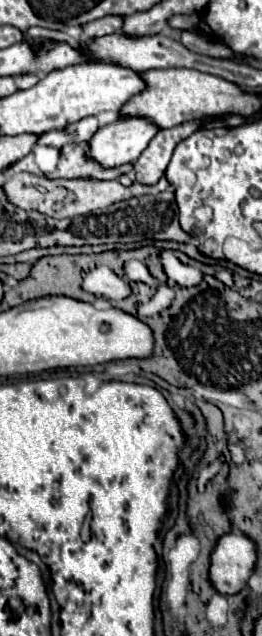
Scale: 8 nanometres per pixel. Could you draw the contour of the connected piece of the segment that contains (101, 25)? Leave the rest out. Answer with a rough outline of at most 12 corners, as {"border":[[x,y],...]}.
{"border":[[103,16],[85,26],[81,42],[119,32],[123,16]]}

